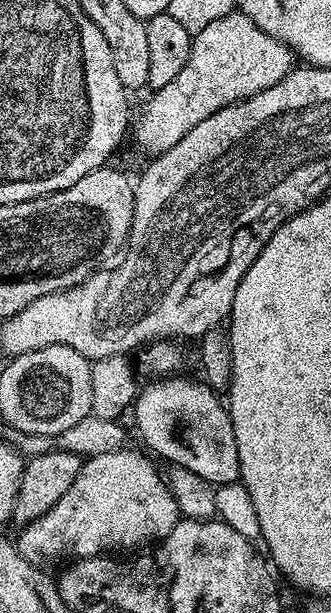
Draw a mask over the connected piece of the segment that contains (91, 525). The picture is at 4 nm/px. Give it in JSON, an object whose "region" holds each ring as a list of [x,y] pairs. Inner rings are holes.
{"region":[[[123,449],[89,456],[83,462],[76,481],[72,481],[72,485],[68,485],[64,497],[60,497],[60,501],[56,501],[56,505],[52,505],[52,509],[48,509],[48,513],[25,524],[19,530],[22,532],[19,533],[18,539],[16,538],[18,554],[35,565],[45,564],[45,559],[66,559],[65,561],[90,559],[93,555],[130,553],[135,549],[145,548],[164,538],[168,533],[172,533],[180,516],[163,472],[161,470],[158,472],[154,468],[155,460],[149,454],[141,455],[138,451],[130,450]]]}

